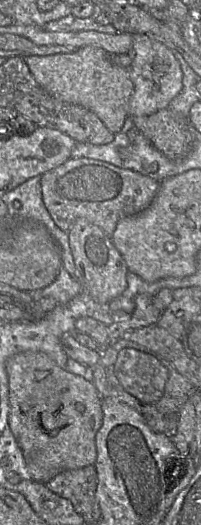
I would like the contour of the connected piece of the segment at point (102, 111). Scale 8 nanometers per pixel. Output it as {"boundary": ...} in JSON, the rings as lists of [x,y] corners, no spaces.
{"boundary":[[[84,46],[71,53],[24,57],[36,82],[58,101],[79,105],[92,111],[106,128],[116,134],[128,117],[133,83],[126,68],[114,64],[102,48]]]}

